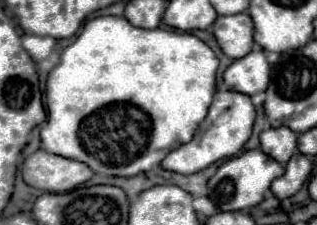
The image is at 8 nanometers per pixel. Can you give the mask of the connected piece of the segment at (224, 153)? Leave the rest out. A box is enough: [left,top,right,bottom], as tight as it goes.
[162,91,256,173]

